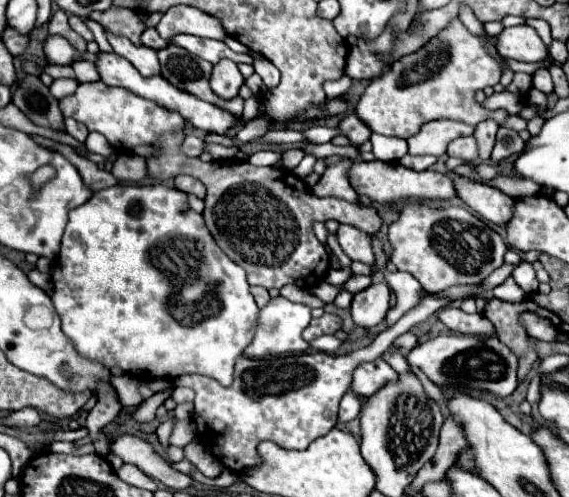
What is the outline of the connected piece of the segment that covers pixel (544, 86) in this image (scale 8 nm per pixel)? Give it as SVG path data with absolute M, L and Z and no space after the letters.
M541 67L541 69L537 69L533 73L533 87L543 91L543 93L551 93L553 91L553 81L551 81L551 75L549 75L549 71L545 67Z

